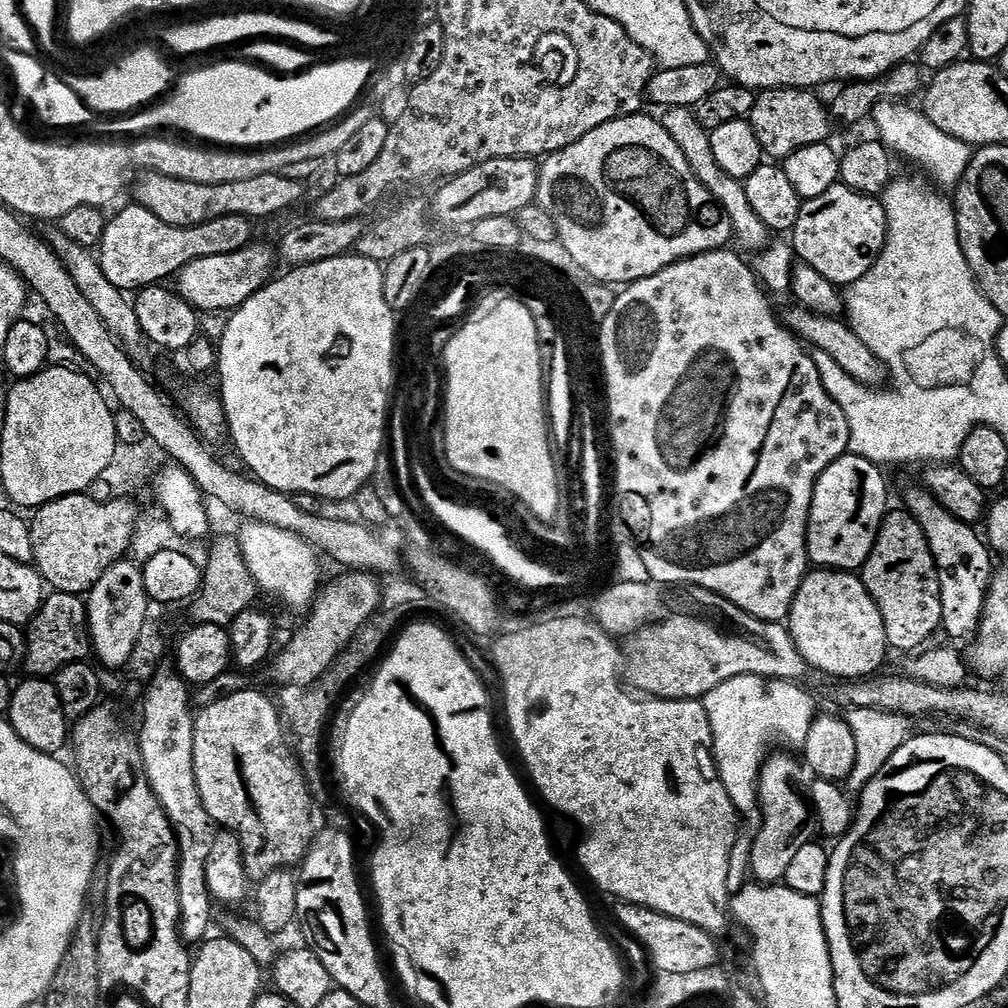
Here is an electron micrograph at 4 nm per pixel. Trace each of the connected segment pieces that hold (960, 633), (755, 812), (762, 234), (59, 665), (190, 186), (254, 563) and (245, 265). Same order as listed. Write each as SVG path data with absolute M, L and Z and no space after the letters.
M927 491L912 492L908 496L907 511L911 512L925 528L931 550L935 553L943 571L950 574L950 588L943 591L943 629L952 637L962 640L973 637L979 631L980 617L988 601L989 588L995 576L993 553L975 532L971 523L953 515L943 503L937 502Z
M739 676L722 682L718 690L704 697L704 708L711 718L714 735L714 755L716 766L720 770L720 781L726 786L737 812L745 821L761 815L762 809L758 799L758 781L760 773L773 750L779 744L796 744L802 746L808 741L812 724L818 715L813 696L795 680L782 680L766 676Z
M687 107L665 109L660 116L660 121L667 133L670 134L680 148L681 157L690 162L695 176L706 186L713 195L713 199L722 205L724 211L732 220L733 233L739 240L755 250L763 249L770 240L770 228L756 216L756 212L750 206L747 187L735 175L729 173L721 166L716 158L716 150L708 132L696 122L693 114Z
M56 590L45 599L40 613L33 616L27 629L27 675L32 678L52 678L79 660L87 661L93 651L92 634L88 629L88 601L83 595L67 590Z
M271 172L262 178L229 184L195 184L190 178L156 178L148 184L148 197L142 204L167 223L189 226L206 223L226 215L276 216L292 208L304 196L305 185L291 174Z
M258 520L245 523L242 534L240 533L240 546L244 552L245 562L249 571L259 584L259 587L285 600L292 608L307 609L316 600L321 591L320 584L320 558L321 553L315 544L298 533L284 530L278 526L263 524Z
M253 242L236 253L198 258L190 262L178 275L178 281L180 281L178 290L201 313L216 312L219 308L235 310L244 305L254 293L269 284L277 271L275 268L275 254L266 245Z

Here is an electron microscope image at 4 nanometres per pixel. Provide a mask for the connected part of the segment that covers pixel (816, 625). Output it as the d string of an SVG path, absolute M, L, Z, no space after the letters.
M812 570L805 576L792 604L790 631L796 647L813 669L844 678L867 678L879 673L890 653L888 627L874 592L859 575L848 570Z

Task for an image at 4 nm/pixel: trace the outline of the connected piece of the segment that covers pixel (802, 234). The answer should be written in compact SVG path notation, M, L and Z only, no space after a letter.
M837 182L826 194L807 201L794 229L795 255L841 286L850 286L865 276L884 253L890 235L889 209L876 199Z

